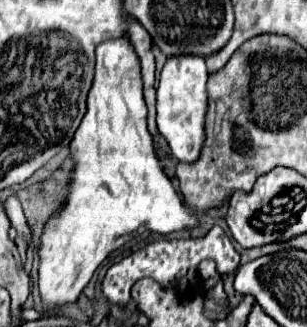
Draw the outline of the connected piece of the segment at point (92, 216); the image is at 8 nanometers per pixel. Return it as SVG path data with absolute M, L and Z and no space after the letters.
M125 35L117 39L107 39L97 45L95 55L97 63L93 85L87 95L87 113L69 145L73 171L67 185L67 195L59 209L45 223L39 243L39 293L43 303L51 309L75 303L99 263L131 237L147 229L167 235L169 231L179 231L183 227L195 225L195 219L179 201L175 187L163 173L159 159L153 151L153 137L147 129L147 107L143 101L141 61L133 43Z

